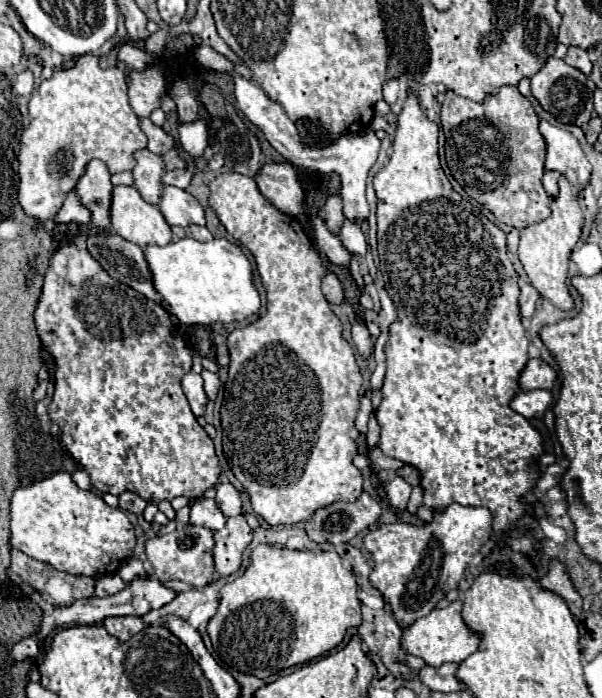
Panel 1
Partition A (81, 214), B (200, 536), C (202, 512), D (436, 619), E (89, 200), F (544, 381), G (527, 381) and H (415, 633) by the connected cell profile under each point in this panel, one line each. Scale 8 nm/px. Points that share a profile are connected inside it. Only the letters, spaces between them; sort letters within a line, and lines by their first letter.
A
B
C
D H
E
F G

